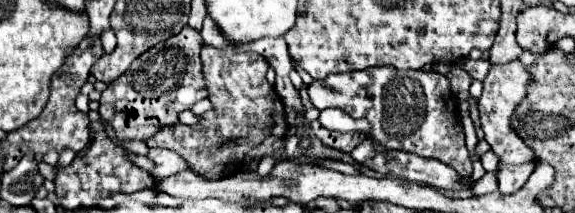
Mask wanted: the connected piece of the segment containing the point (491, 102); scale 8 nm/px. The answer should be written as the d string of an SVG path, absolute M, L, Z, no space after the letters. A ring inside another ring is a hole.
M514 59L506 65L492 65L486 79L482 81L484 91L482 91L482 97L478 99L478 111L480 111L484 139L490 143L490 149L500 159L498 171L502 165L520 165L536 159L534 151L520 139L520 135L512 127L512 115L516 111L516 105L520 105L520 101L526 97L528 85L532 83L532 79L534 77L528 71L528 67L520 59Z

